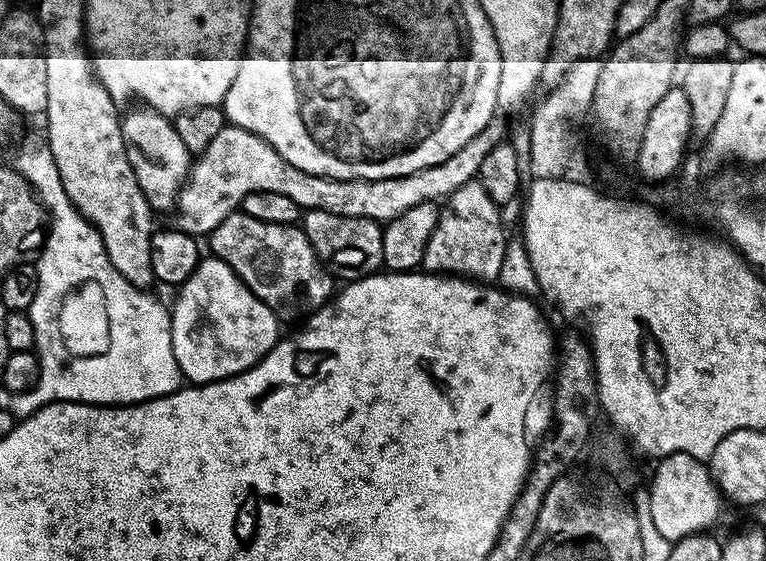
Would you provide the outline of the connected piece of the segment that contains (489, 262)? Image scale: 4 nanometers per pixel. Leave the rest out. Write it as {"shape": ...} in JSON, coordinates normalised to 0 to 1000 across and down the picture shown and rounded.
{"shape":[[[617,317],[606,328],[597,328],[594,339],[578,358],[574,394],[567,417],[561,417],[561,431],[556,439],[552,476],[570,488],[594,488],[623,503],[646,501],[655,481],[657,460],[666,430],[663,421],[658,422],[658,392],[653,387],[653,378],[654,365],[645,362],[640,346],[634,346],[625,319]]]}

